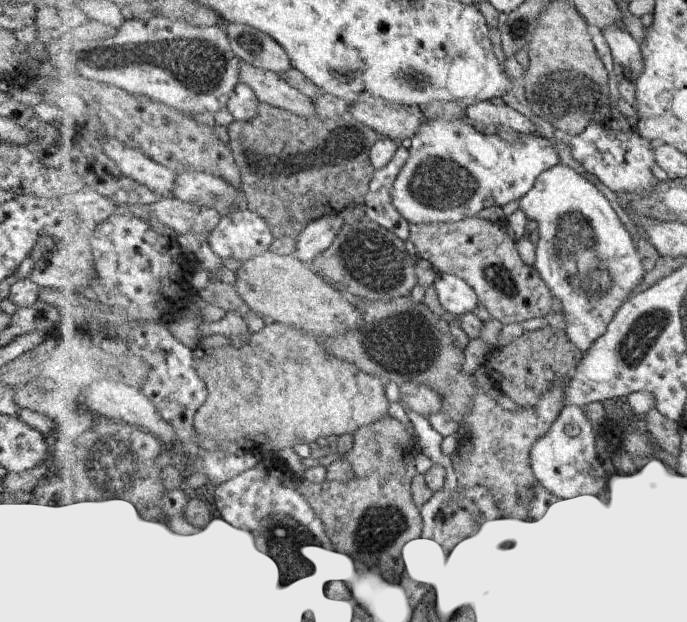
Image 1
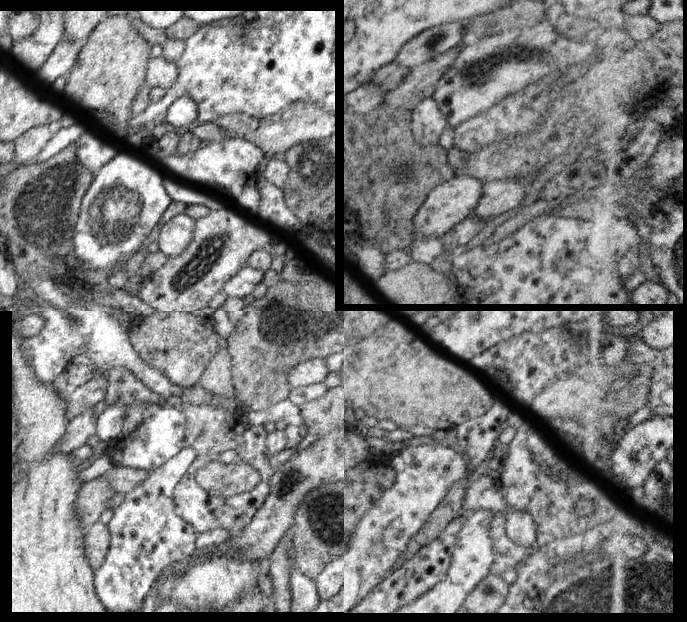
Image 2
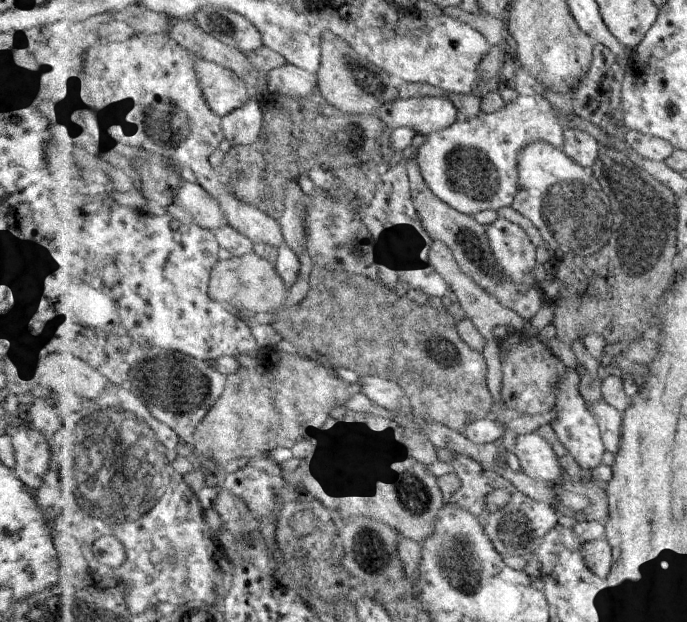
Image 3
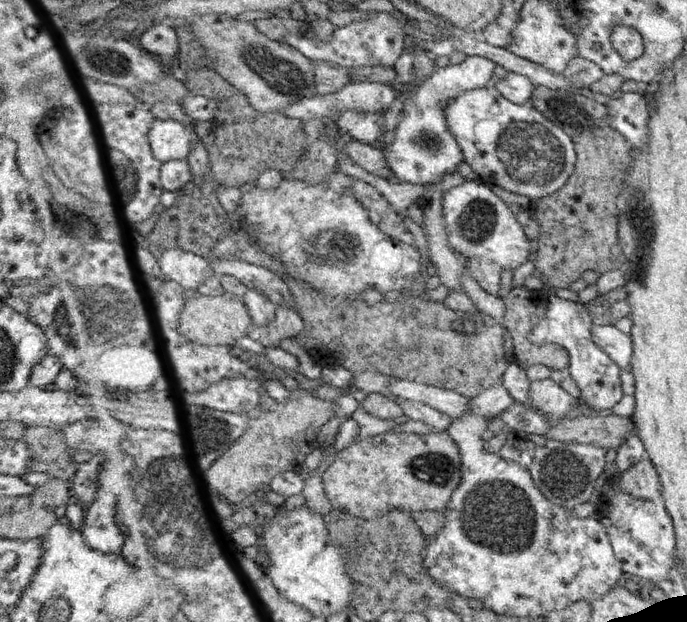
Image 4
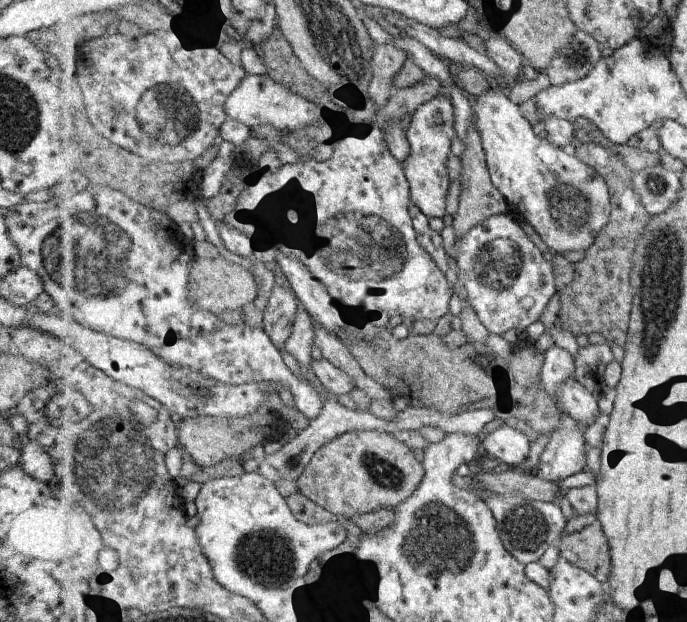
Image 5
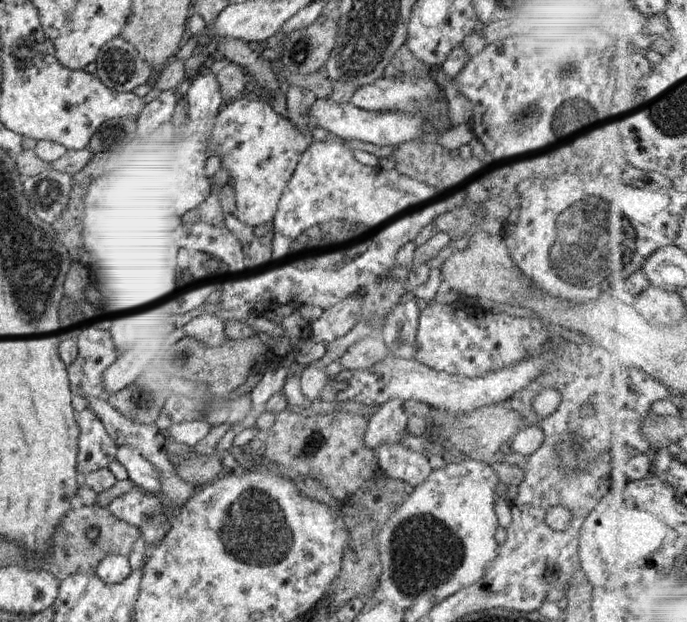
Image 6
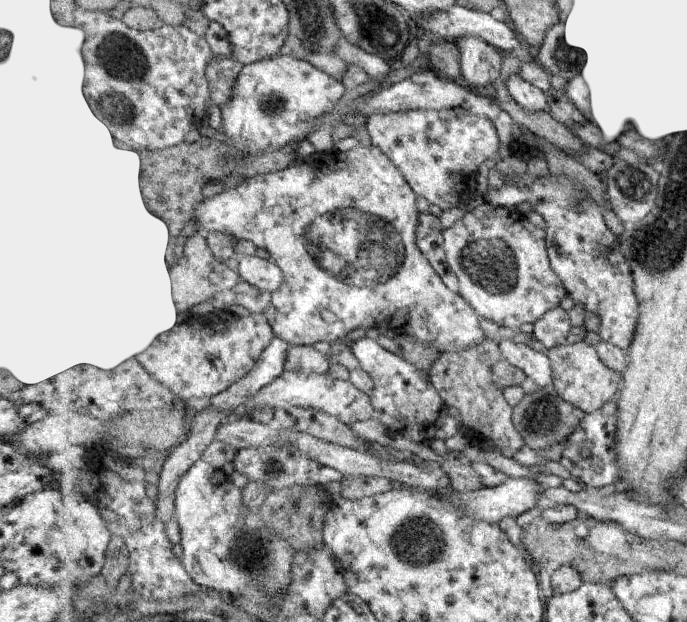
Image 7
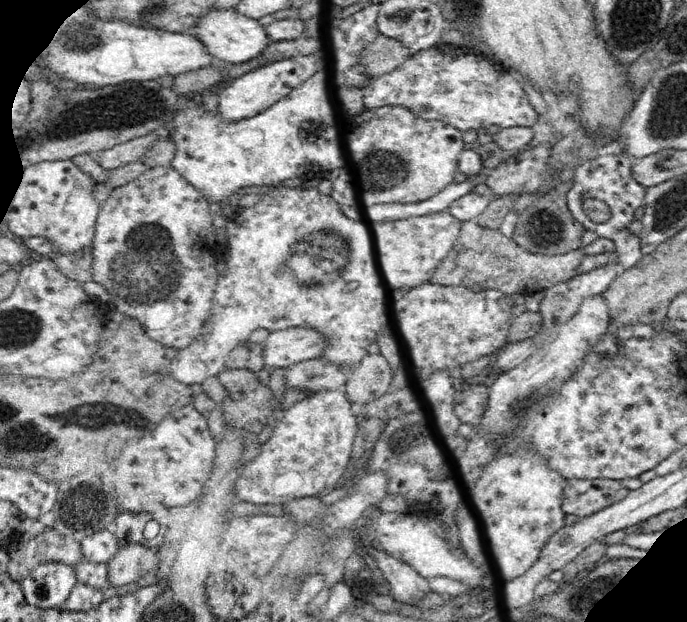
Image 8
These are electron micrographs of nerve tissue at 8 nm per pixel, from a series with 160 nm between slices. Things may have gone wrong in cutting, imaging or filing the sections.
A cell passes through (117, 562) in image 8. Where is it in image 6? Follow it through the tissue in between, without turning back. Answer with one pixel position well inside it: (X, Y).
(669, 308)

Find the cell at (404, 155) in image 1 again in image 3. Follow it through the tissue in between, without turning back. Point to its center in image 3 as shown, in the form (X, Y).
(393, 204)

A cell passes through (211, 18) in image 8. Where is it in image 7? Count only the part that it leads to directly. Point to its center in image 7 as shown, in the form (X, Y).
(481, 62)

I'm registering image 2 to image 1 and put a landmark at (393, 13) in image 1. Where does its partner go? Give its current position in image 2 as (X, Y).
(279, 30)

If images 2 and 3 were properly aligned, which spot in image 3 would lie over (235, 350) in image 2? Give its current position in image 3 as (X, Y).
(473, 375)

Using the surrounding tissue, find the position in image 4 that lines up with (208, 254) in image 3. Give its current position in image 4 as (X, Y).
(177, 300)

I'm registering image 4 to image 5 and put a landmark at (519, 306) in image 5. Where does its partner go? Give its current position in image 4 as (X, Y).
(504, 262)

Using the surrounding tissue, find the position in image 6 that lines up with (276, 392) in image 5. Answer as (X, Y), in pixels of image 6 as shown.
(406, 380)

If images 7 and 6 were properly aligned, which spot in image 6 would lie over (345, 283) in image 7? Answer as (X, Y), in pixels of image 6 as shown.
(335, 266)

